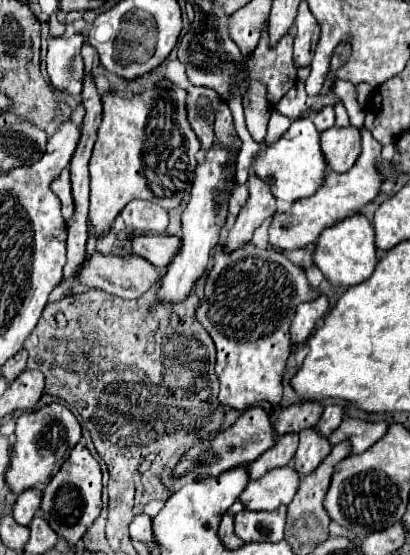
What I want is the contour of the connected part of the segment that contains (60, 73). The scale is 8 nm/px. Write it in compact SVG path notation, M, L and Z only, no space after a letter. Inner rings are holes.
M74 33L72 37L50 37L48 39L48 57L46 57L46 71L50 81L60 91L70 93L72 97L80 97L82 81L84 81L84 61L82 61L82 47L86 37Z

